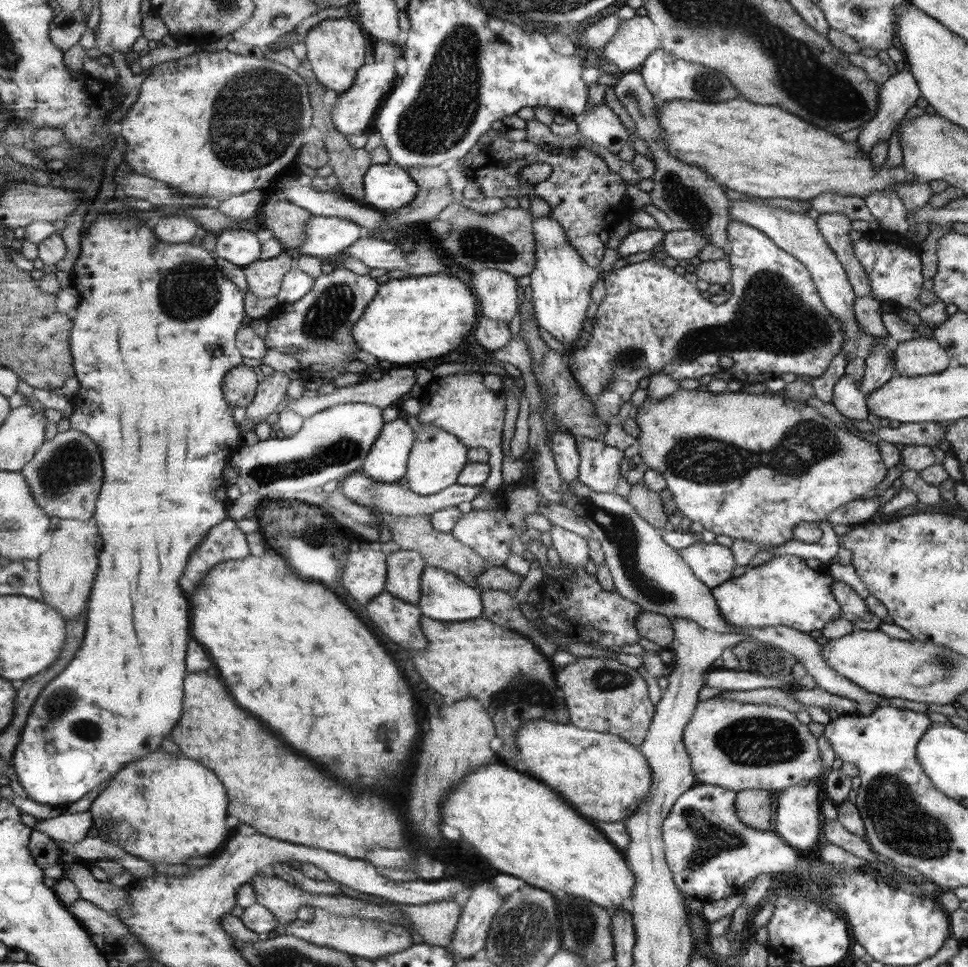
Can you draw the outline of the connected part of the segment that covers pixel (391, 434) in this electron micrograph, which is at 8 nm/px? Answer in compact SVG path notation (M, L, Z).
M404 417L386 422L360 472L376 483L398 483L408 470L415 433Z

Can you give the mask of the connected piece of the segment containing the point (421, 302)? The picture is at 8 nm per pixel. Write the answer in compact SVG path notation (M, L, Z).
M447 271L438 273L437 275L416 277L410 276L398 279L390 279L388 282L380 284L376 296L374 299L372 299L372 302L368 304L368 307L364 309L362 318L358 319L358 322L354 324L353 336L354 342L360 346L360 350L364 350L364 352L368 352L368 354L376 356L378 360L387 360L392 364L410 366L410 364L414 364L414 362L424 362L424 360L430 360L430 358L436 358L436 356L442 356L442 354L448 354L450 350L454 350L454 348L456 348L456 346L462 342L462 338L464 338L464 336L466 336L470 330L472 330L474 322L476 322L476 300L474 300L474 296L472 296L472 292L466 288L466 284L462 280L453 274L451 275Z

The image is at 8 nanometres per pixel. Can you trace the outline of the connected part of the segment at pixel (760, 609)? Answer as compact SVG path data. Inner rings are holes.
M780 555L772 557L766 564L748 566L742 576L727 580L711 592L724 619L738 632L784 625L809 633L822 630L841 616L841 605L833 593L834 580L827 570L810 568L802 557Z

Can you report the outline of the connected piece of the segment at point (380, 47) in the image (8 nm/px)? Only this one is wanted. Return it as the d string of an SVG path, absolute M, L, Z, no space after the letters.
M378 40L374 44L372 54L374 55L374 62L372 64L362 64L352 88L338 94L336 99L336 114L331 117L331 120L335 128L346 136L364 133L366 126L372 122L370 112L376 112L376 108L378 108L378 98L386 96L392 90L392 86L395 86L394 80L398 78L394 62L403 58L401 48L397 48L395 44L386 40Z

